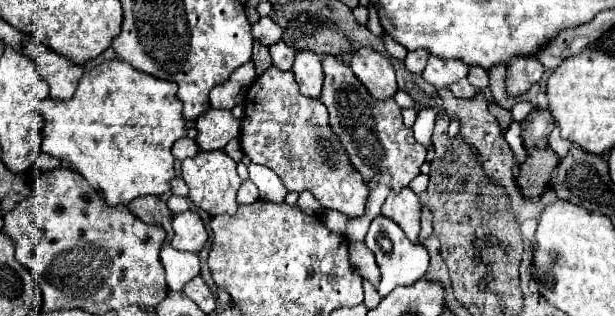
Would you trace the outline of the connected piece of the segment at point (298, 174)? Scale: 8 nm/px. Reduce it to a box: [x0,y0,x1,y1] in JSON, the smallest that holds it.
[241,66,369,218]

